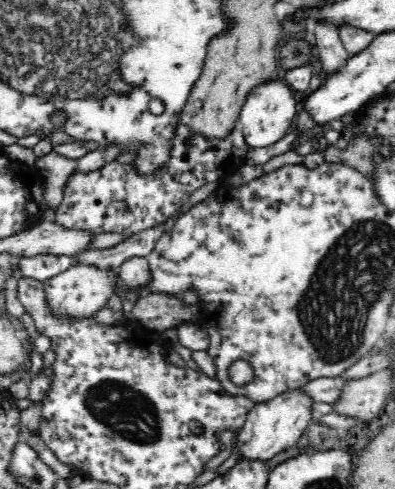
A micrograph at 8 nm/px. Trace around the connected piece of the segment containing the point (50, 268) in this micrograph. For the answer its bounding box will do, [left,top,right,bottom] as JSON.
[17,254,74,282]

